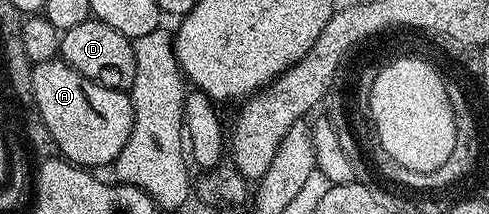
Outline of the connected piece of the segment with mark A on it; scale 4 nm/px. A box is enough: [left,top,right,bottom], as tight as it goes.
[32,58,134,169]

